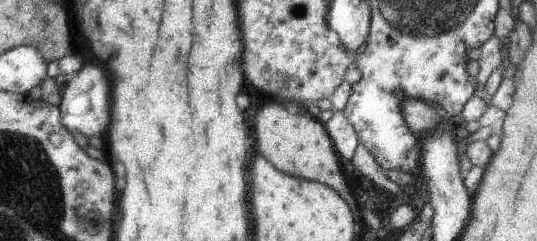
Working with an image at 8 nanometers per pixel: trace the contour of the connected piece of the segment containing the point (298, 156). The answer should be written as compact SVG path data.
M277 101L271 105L263 105L255 115L255 149L257 155L265 157L275 169L297 179L327 185L337 191L349 207L355 205L357 198L344 176L345 165L341 163L324 124L317 117L302 110L289 113L283 104Z

